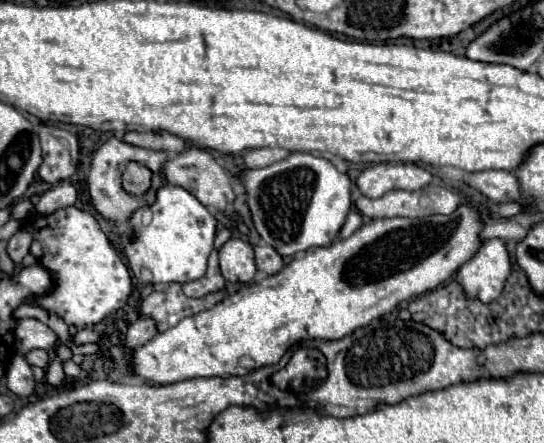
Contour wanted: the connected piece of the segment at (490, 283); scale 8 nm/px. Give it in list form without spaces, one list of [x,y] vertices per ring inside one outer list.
[[[491,238],[485,240],[479,252],[459,268],[457,282],[461,284],[467,298],[489,304],[503,292],[509,272],[511,262],[503,240]]]

